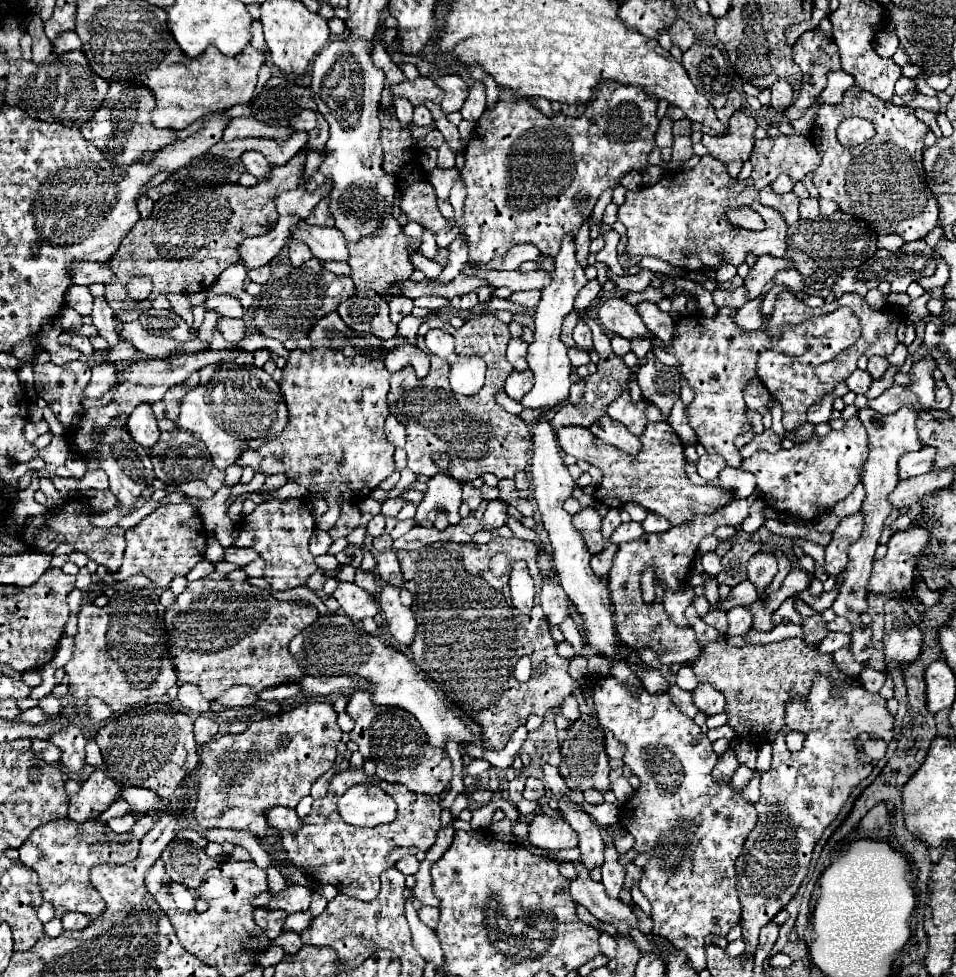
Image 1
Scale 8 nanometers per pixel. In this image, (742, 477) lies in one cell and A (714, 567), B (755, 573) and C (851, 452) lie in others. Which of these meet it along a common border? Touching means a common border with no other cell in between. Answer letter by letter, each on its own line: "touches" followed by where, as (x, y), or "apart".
A: apart
B: apart
C: touches (750, 473)

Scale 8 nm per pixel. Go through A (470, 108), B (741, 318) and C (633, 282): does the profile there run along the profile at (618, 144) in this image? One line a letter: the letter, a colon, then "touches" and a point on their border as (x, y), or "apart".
A: touches (481, 116)
B: apart
C: apart

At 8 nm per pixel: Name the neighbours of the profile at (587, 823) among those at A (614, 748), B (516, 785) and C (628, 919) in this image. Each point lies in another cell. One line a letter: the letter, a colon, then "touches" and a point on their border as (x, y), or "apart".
A: apart
B: apart
C: touches (584, 866)

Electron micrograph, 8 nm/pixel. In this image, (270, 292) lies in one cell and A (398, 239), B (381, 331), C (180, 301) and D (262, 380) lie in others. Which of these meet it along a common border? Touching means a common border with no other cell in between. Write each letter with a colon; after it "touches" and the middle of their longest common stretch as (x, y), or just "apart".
A: touches (354, 284)
B: touches (345, 300)
C: apart
D: apart

